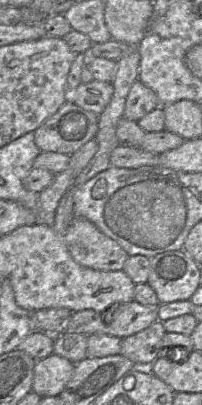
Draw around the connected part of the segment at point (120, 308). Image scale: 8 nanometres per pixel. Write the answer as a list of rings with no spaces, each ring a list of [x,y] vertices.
[[[131,301],[112,307],[91,322],[76,328],[69,328],[68,320],[64,332],[82,333],[87,336],[102,333],[124,339],[146,329],[157,320],[158,307]]]

